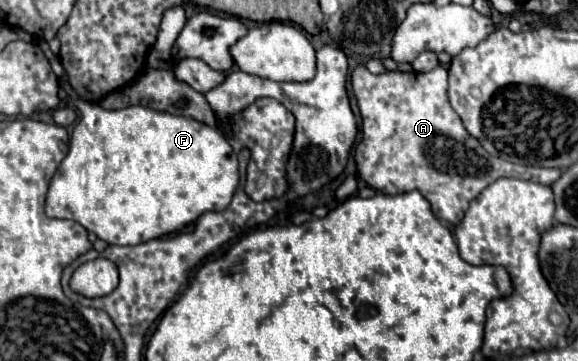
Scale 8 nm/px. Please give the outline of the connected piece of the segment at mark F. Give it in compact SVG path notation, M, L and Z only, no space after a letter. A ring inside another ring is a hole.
M42 42L41 48L62 88L82 115L80 123L74 127L70 151L50 181L46 195L48 217L74 219L112 245L138 245L180 231L206 211L224 211L230 205L238 187L238 157L220 129L208 127L196 119L160 113L142 105L110 111L96 103L80 103L80 99L72 95L72 87L59 58L51 52L47 42Z

